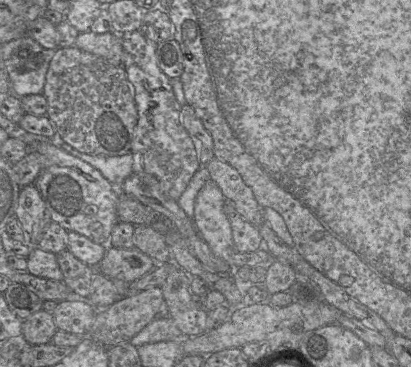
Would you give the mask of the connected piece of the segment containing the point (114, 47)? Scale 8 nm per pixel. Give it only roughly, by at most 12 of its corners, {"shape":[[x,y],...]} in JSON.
{"shape":[[79,33],[77,48],[124,67],[122,34]]}

